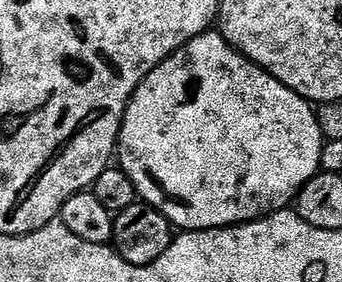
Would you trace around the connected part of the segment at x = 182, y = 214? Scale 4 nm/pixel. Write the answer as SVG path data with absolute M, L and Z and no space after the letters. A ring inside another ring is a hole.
M208 32L198 34L192 42L187 42L176 54L170 54L164 62L157 64L145 80L133 92L119 129L119 145L117 147L118 165L133 180L136 195L148 206L157 208L171 221L172 227L180 231L220 230L223 226L242 226L245 222L258 222L268 214L288 209L298 199L303 185L320 173L319 161L323 151L324 136L319 127L319 120L312 103L297 92L285 88L285 84L277 81L272 74L265 72L257 64L253 64L244 54L232 48L222 33Z

